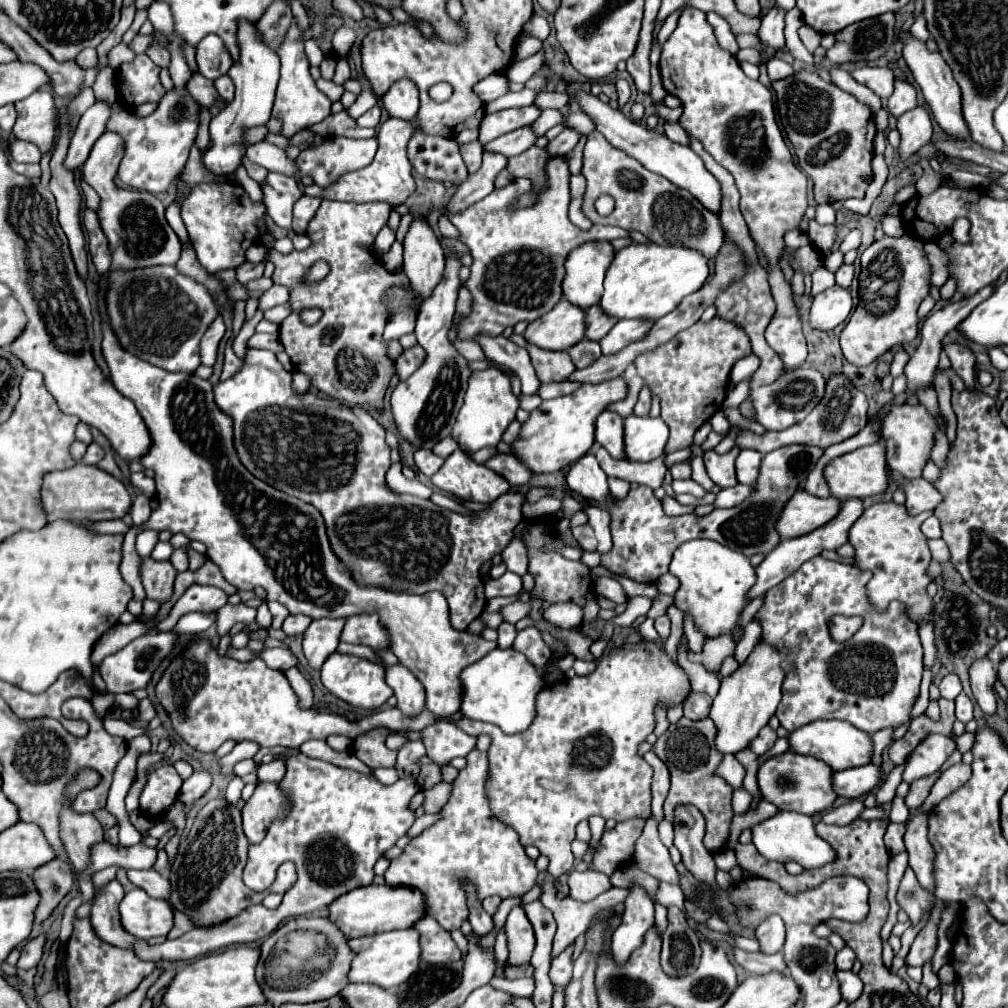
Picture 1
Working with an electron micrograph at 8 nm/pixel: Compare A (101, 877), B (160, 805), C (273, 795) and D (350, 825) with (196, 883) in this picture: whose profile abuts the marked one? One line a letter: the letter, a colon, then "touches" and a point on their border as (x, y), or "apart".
A: apart
B: apart
C: touches (243, 829)
D: touches (275, 875)

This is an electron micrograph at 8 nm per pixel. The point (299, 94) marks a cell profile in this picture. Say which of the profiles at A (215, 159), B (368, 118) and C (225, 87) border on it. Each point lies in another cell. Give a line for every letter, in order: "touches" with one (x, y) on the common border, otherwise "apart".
A: touches (277, 84)
B: apart
C: apart

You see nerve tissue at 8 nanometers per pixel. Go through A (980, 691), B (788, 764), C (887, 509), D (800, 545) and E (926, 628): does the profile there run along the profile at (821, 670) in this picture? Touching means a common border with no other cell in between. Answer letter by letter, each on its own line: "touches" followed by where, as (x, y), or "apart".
A: apart
B: apart
C: touches (889, 603)
D: touches (791, 573)
E: touches (921, 645)

